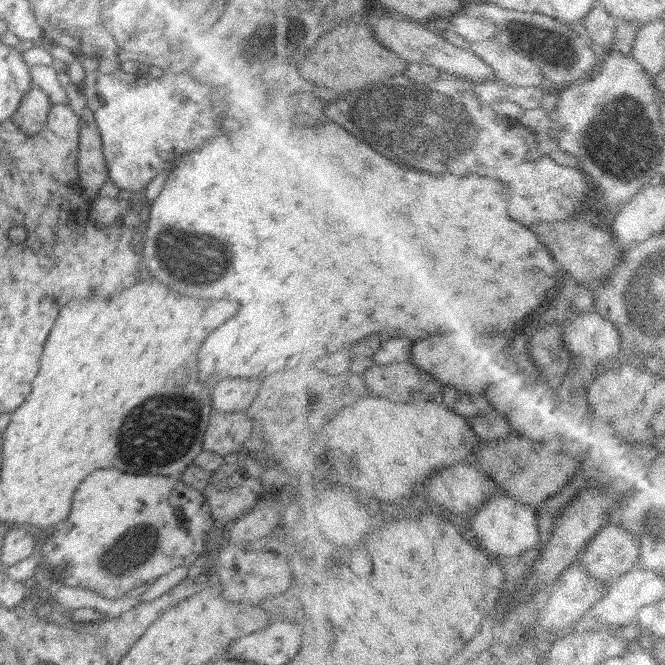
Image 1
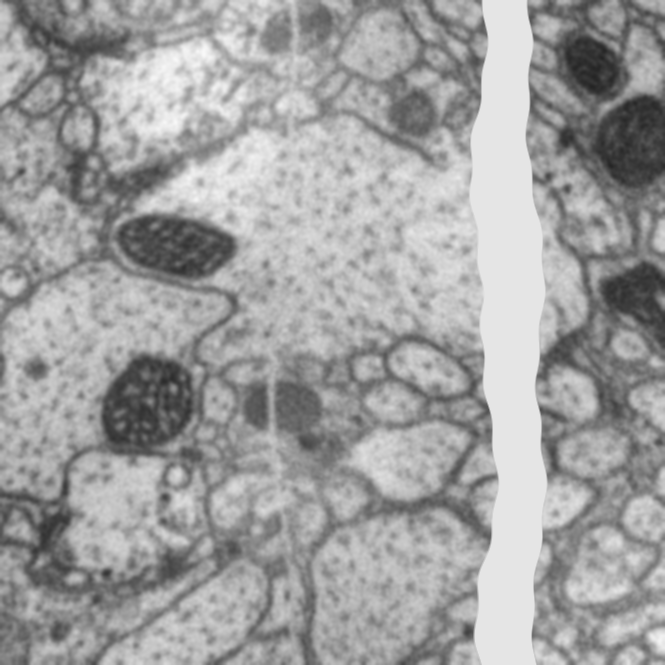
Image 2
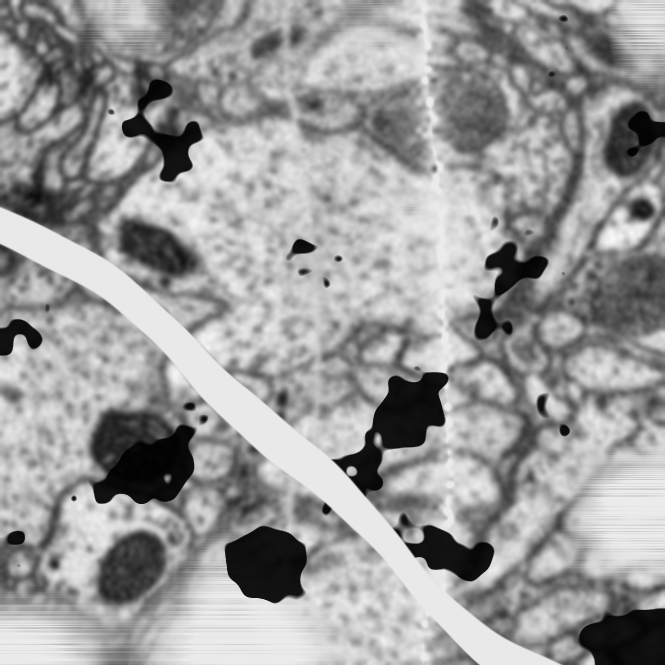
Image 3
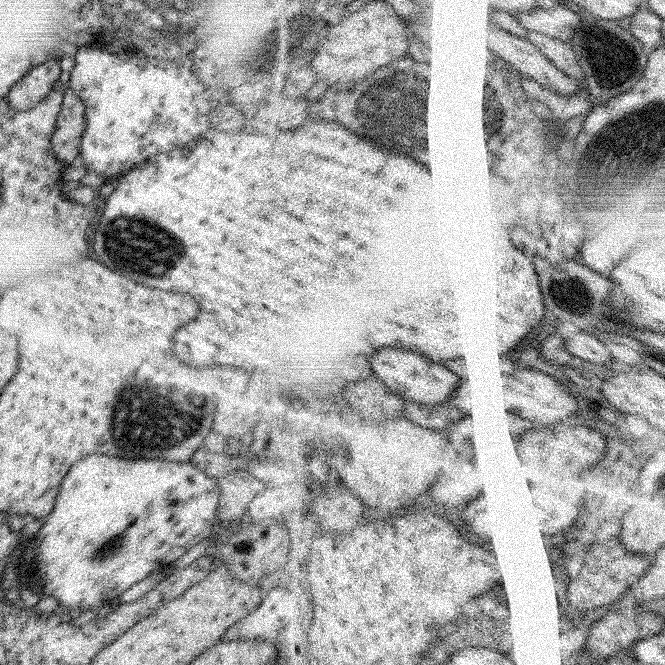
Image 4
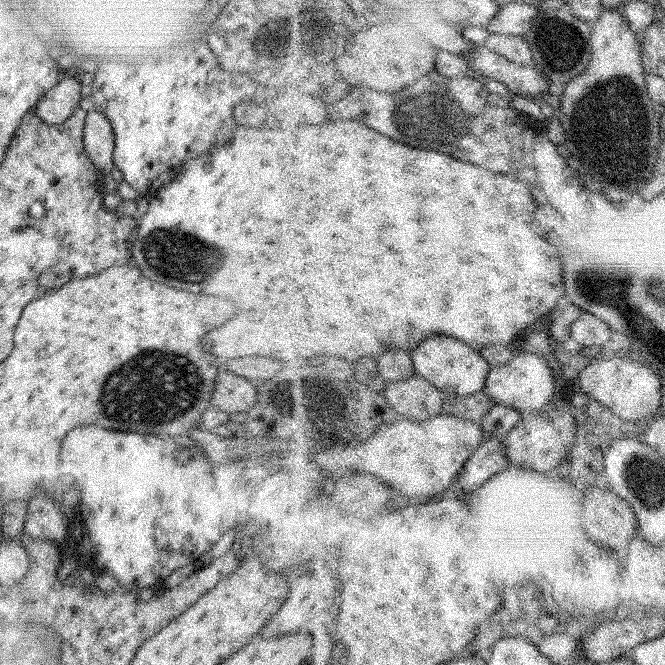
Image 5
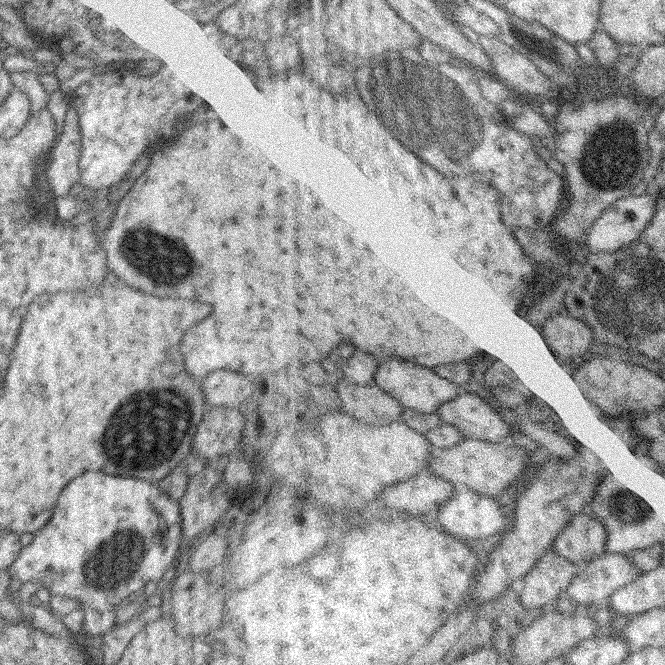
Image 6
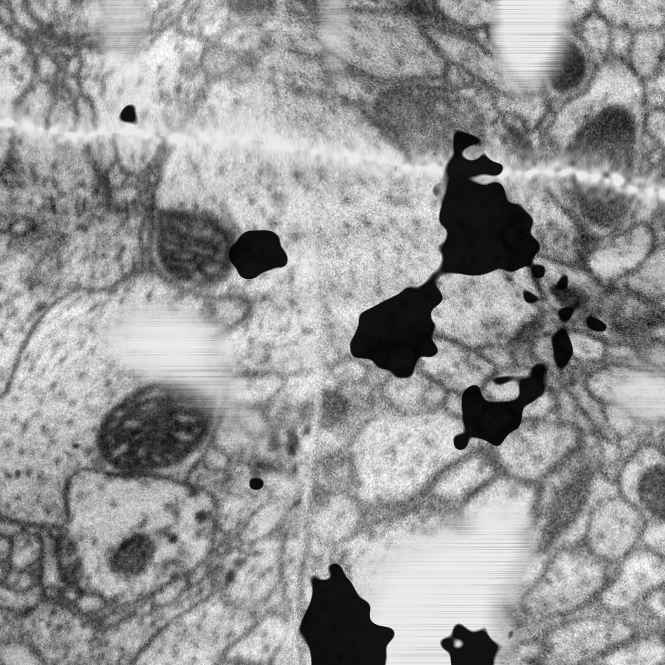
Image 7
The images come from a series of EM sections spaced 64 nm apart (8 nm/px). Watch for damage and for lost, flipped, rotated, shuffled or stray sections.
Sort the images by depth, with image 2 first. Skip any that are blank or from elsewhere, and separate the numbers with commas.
2, 5, 4, 7, 1, 6, 3

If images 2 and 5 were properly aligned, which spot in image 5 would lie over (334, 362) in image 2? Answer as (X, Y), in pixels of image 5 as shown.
(363, 361)

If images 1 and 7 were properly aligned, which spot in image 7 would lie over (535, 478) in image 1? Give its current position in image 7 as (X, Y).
(525, 455)

